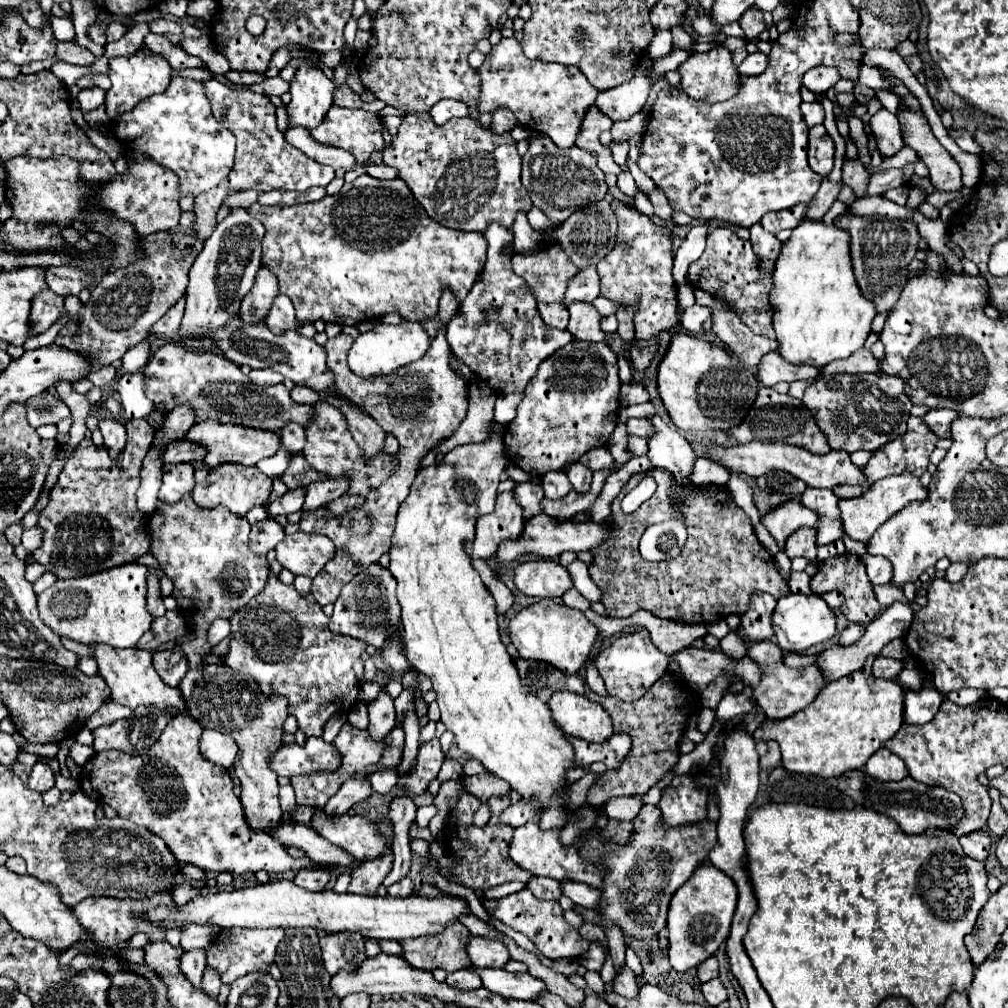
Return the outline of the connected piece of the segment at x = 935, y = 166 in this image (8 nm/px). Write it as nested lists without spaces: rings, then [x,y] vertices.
[[[880,69],[880,71],[882,71],[882,75],[884,75],[884,79],[886,79],[886,83],[890,83],[892,93],[900,97],[898,113],[896,113],[896,115],[898,115],[898,121],[900,121],[900,127],[902,127],[904,145],[912,147],[912,149],[918,153],[918,157],[922,159],[922,163],[924,163],[924,165],[928,167],[928,171],[930,171],[930,181],[932,181],[932,185],[934,185],[938,191],[958,191],[958,189],[962,187],[960,167],[958,167],[958,163],[950,157],[950,153],[938,143],[938,139],[934,137],[934,133],[932,133],[930,125],[928,125],[928,119],[926,119],[926,115],[924,115],[922,109],[920,109],[918,99],[916,99],[916,97],[906,89],[906,85],[904,85],[898,77],[894,77],[890,71],[886,71],[886,69]]]

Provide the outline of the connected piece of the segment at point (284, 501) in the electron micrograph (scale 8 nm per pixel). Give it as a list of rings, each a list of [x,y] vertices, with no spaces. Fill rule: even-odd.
[[[304,487],[288,489],[282,497],[278,497],[276,501],[270,503],[270,507],[268,507],[268,517],[288,515],[288,513],[294,513],[294,511],[302,511],[304,495],[306,495],[306,489],[304,489]]]

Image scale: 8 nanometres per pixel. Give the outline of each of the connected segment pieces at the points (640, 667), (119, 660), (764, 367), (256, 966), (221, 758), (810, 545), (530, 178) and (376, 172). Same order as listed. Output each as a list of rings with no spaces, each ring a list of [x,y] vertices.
[[[642,627],[636,633],[620,635],[606,649],[602,649],[596,657],[596,667],[612,697],[622,701],[636,701],[668,671],[668,655],[652,643],[648,629]]]
[[[90,645],[92,655],[98,663],[98,675],[108,683],[112,697],[110,701],[116,705],[124,705],[136,709],[138,705],[158,705],[162,709],[170,707],[174,713],[184,709],[184,699],[180,699],[180,691],[168,687],[152,667],[152,651],[146,649],[116,649],[108,645]]]
[[[766,353],[758,365],[758,381],[766,387],[772,387],[780,381],[792,383],[798,379],[810,379],[816,377],[820,369],[816,367],[796,367],[792,363],[784,363],[780,355],[776,353]]]
[[[232,927],[224,929],[208,947],[206,947],[206,957],[208,965],[220,971],[220,977],[224,983],[234,983],[238,977],[252,973],[252,971],[268,971],[270,961],[274,959],[276,945],[284,937],[284,929],[242,929],[242,927]]]
[[[204,729],[200,737],[200,753],[210,763],[216,763],[220,767],[232,767],[236,757],[236,741],[230,735],[224,735],[220,731],[208,731]]]
[[[804,527],[804,529],[792,533],[792,535],[786,539],[784,551],[786,551],[786,555],[788,555],[790,559],[794,559],[794,557],[816,559],[816,545],[814,545],[814,539],[816,539],[816,529]]]
[[[532,133],[530,149],[522,157],[522,185],[528,189],[528,195],[552,223],[564,223],[572,211],[598,203],[608,193],[602,169],[596,165],[596,155],[588,149],[570,147],[558,149],[548,135]]]
[[[364,163],[366,167],[366,173],[370,177],[376,177],[376,179],[394,179],[396,177],[396,169],[388,167],[388,165],[372,165],[372,163]]]

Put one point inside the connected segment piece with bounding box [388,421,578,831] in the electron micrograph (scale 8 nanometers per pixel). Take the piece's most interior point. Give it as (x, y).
(450, 631)

